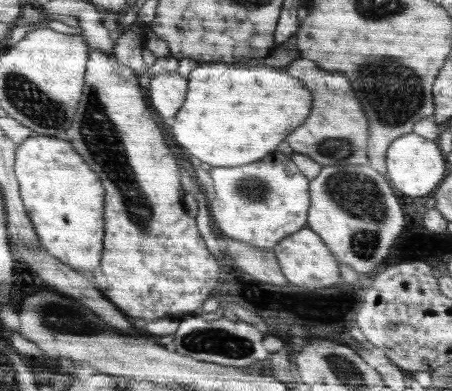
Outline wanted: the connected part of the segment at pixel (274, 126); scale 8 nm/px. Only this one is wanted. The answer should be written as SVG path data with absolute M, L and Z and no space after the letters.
M202 63L188 77L188 100L174 116L172 136L211 167L256 163L308 119L310 104L310 92L284 70Z

